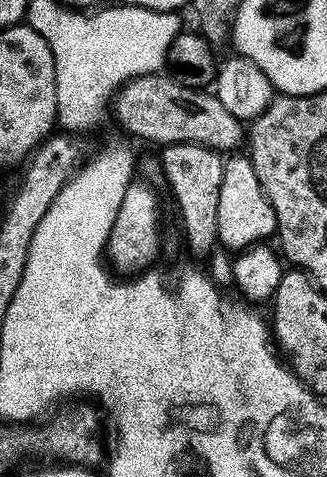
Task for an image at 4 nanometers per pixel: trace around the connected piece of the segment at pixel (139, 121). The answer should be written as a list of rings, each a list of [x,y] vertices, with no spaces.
[[[166,72],[128,78],[116,91],[112,114],[118,117],[128,133],[146,142],[155,142],[158,148],[172,144],[200,144],[219,152],[234,152],[244,142],[243,119],[232,116],[214,93],[188,88]]]

